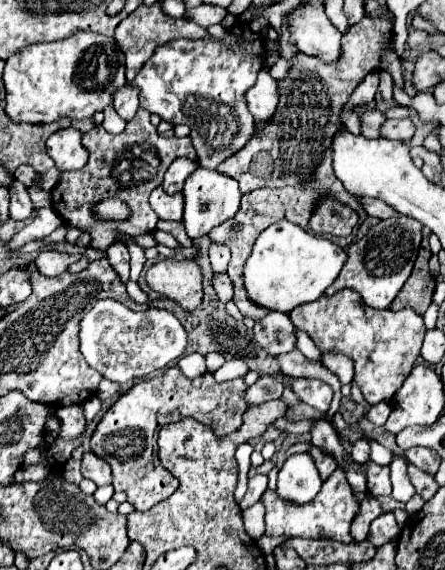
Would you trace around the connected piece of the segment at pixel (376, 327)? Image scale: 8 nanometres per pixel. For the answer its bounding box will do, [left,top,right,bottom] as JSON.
[290,291,426,405]

